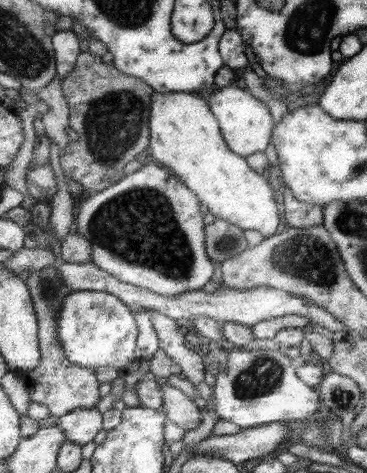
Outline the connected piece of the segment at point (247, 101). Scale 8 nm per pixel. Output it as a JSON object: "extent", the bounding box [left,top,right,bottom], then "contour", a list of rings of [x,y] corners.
{"extent":[206,86,274,158],"contour":[[[226,86],[226,88],[216,90],[206,100],[206,104],[210,106],[212,114],[216,116],[218,124],[220,124],[220,130],[222,130],[222,136],[224,136],[228,148],[242,158],[246,158],[250,154],[264,154],[264,148],[268,146],[268,142],[272,142],[270,130],[274,130],[274,124],[272,124],[272,118],[268,114],[266,106],[260,100],[256,100],[244,92],[246,90],[242,90],[242,88]]]}

